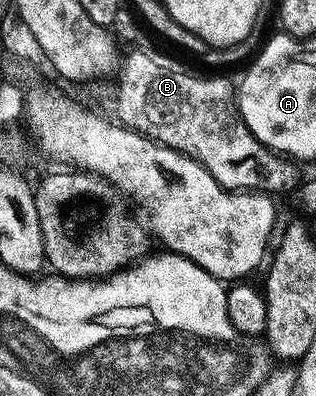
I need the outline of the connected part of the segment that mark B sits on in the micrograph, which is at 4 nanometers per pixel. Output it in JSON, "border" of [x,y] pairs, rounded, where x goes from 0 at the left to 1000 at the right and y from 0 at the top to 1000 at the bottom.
{"border":[[[424,126],[411,136],[402,152],[396,144],[383,154],[380,179],[367,192],[373,235],[361,242],[361,273],[373,280],[370,311],[396,313],[418,331],[446,333],[453,343],[472,343],[522,374],[573,384],[623,414],[646,417],[658,439],[684,449],[690,467],[725,482],[915,490],[943,472],[946,417],[921,396],[867,384],[826,364],[772,308],[753,275],[747,212],[737,199],[728,205],[715,192],[623,192],[620,184],[598,182],[570,154],[522,141],[513,126],[491,126],[481,136]]]}

